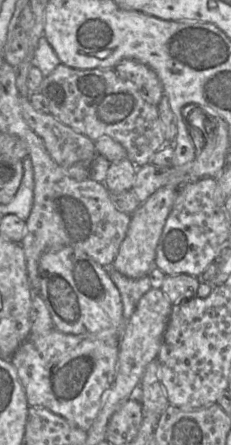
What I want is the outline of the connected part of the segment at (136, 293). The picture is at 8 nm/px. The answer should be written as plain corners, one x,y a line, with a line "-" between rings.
111,266
105,268
107,268
110,278
120,292
123,317
125,321
128,321
134,313
140,298
152,288
149,277
146,275
138,279
132,279
122,275

